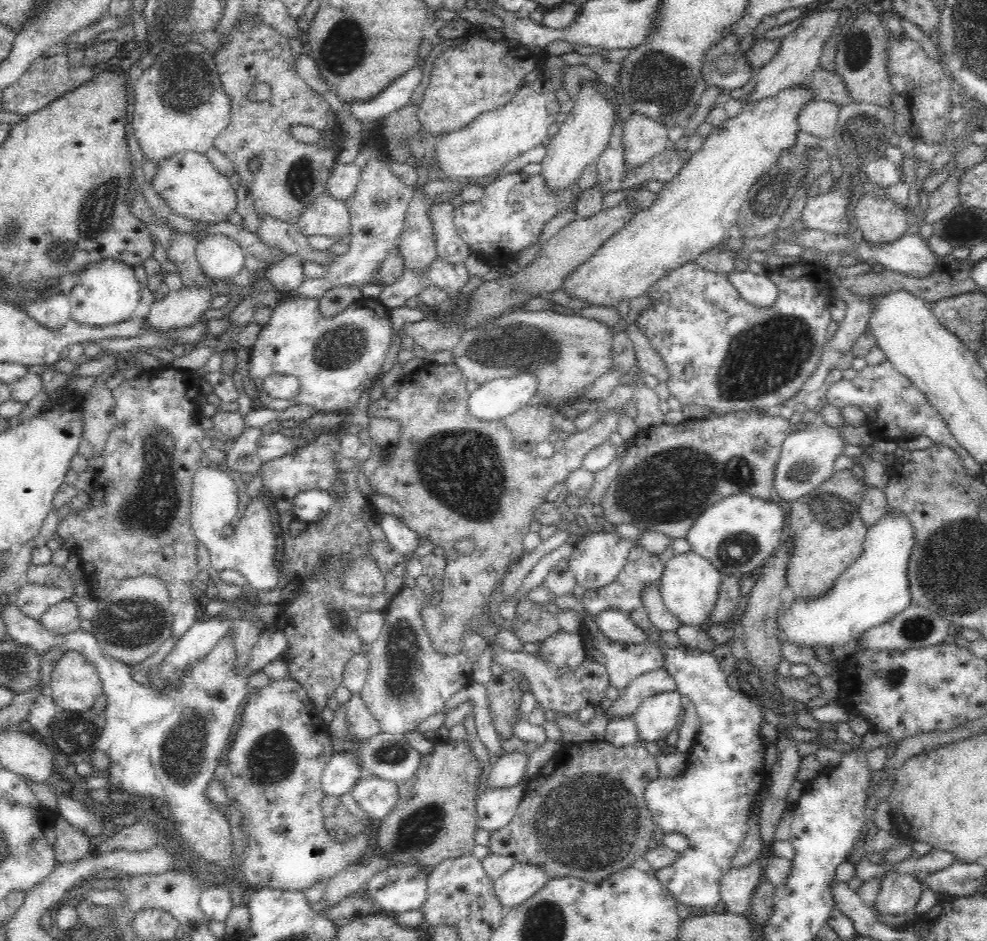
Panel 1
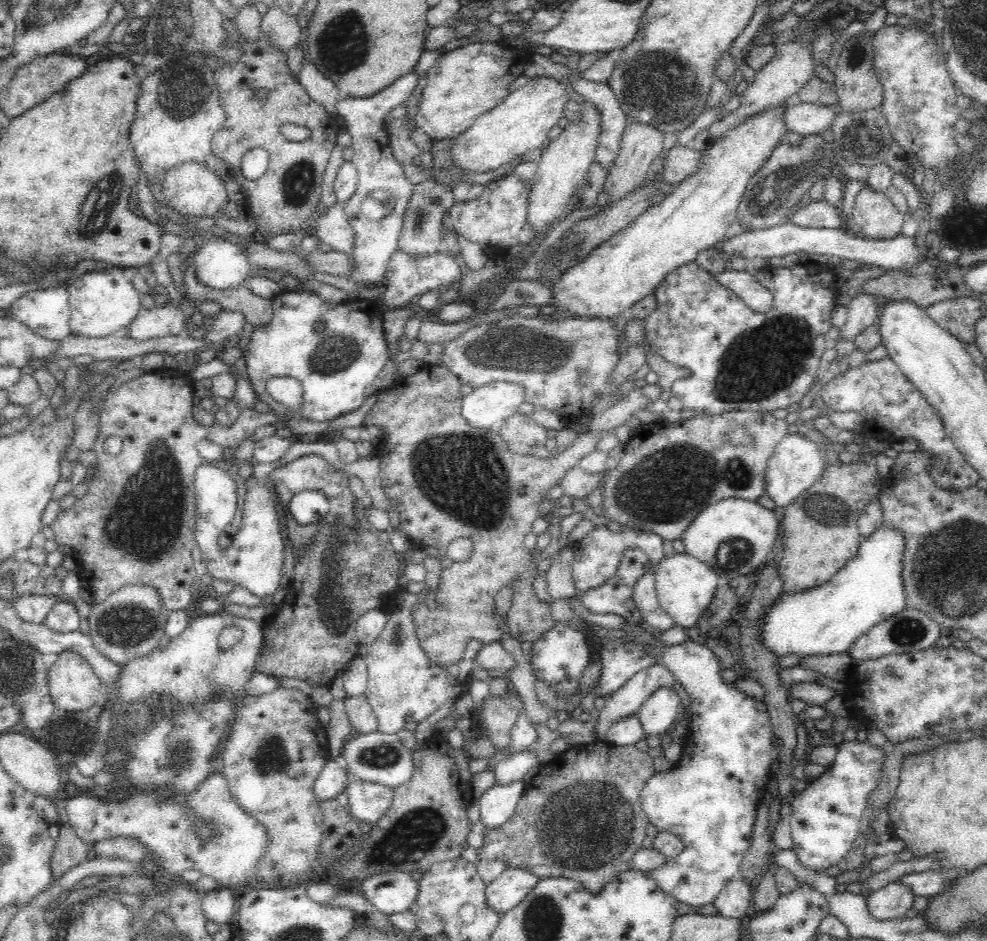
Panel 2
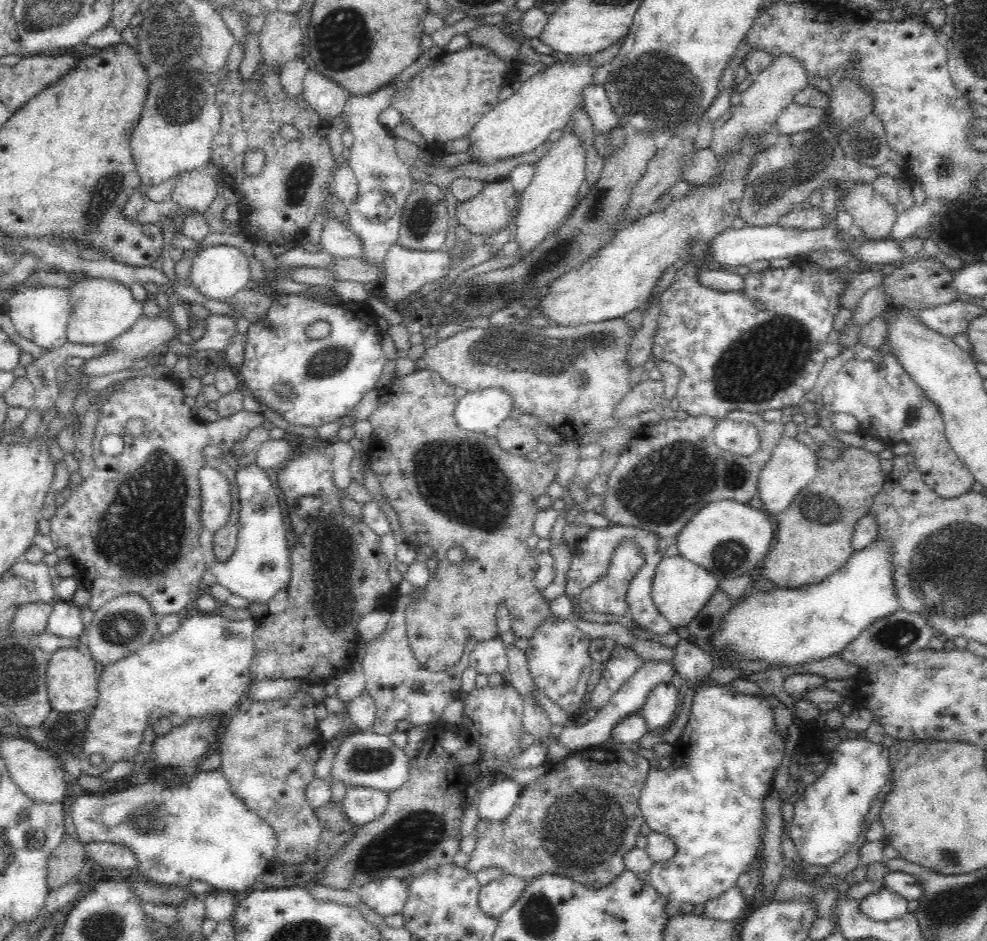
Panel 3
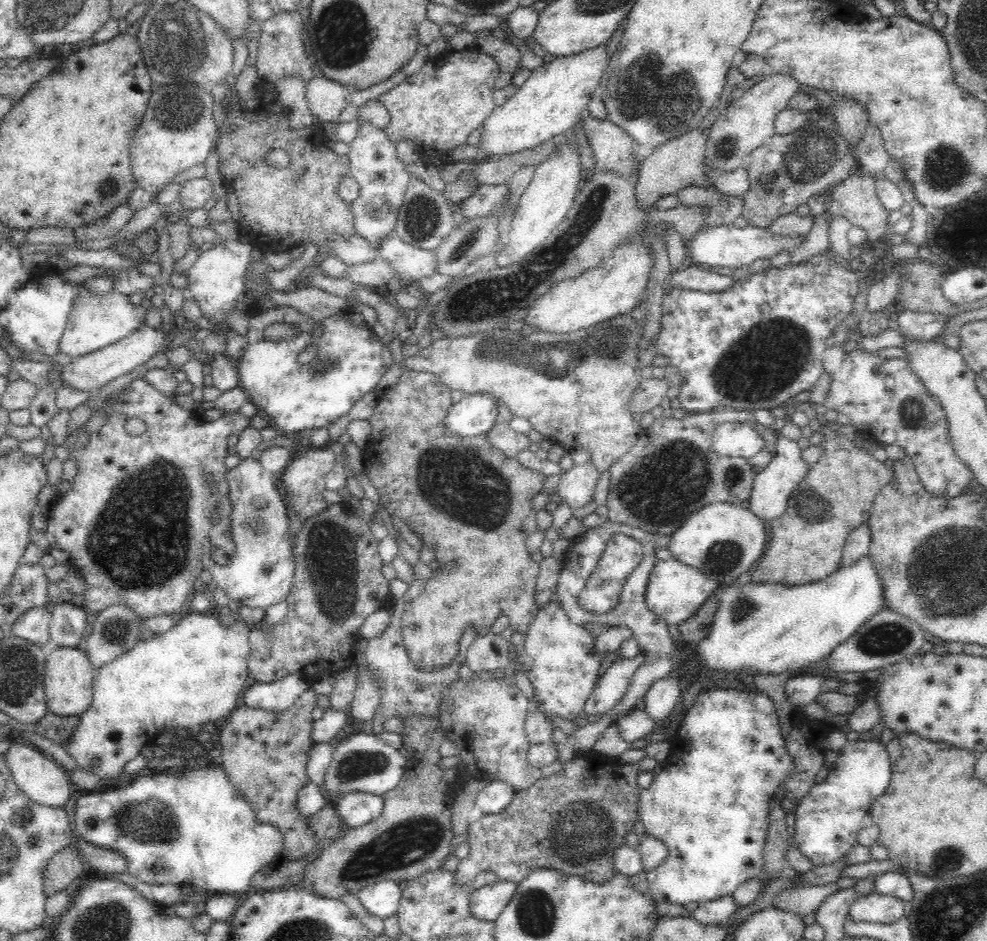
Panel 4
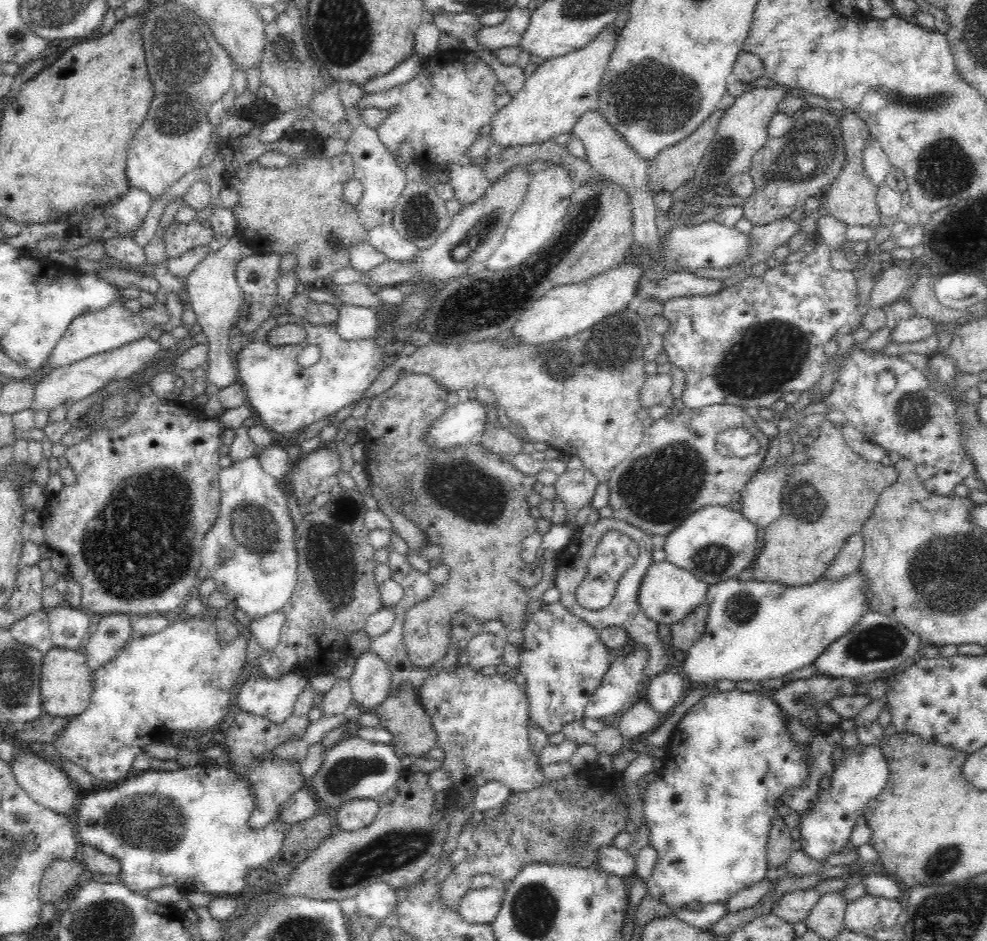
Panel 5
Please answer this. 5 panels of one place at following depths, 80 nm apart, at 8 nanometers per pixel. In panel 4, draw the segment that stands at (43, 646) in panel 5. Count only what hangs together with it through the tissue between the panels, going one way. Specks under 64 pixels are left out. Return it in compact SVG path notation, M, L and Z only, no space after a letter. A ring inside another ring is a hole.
M49 606L32 608L30 612L22 614L14 622L9 634L44 649L51 642L50 624L51 612Z

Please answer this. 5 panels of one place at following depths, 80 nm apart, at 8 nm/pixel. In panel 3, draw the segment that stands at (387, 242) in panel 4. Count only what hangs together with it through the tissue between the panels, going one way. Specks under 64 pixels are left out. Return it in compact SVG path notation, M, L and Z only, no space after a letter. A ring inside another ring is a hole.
M398 242L392 244L386 250L384 256L385 281L384 298L389 303L396 307L401 307L406 303L406 298L418 293L421 286L432 280L440 280L446 277L450 272L450 255L446 253L446 249L426 251L418 249L410 249L400 245Z

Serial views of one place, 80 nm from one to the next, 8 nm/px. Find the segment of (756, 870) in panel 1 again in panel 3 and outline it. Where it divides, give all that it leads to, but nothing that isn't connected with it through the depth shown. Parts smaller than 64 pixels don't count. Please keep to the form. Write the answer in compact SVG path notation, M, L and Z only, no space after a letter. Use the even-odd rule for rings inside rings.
M738 886L734 888L730 887L718 898L704 902L704 904L699 907L700 915L704 918L716 919L722 922L736 922L742 910L746 908L746 901L747 900L742 897Z

